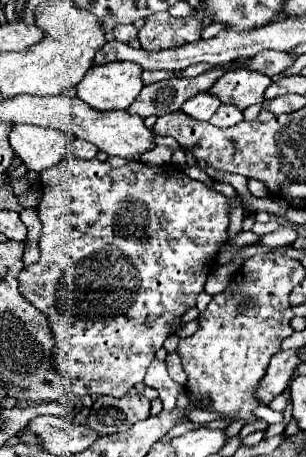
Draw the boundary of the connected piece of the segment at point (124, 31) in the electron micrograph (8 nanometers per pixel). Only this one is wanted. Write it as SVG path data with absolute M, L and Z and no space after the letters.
M128 24L128 26L116 26L114 28L114 38L120 40L120 42L130 42L130 40L136 38L136 34L138 34L138 30L132 24Z

